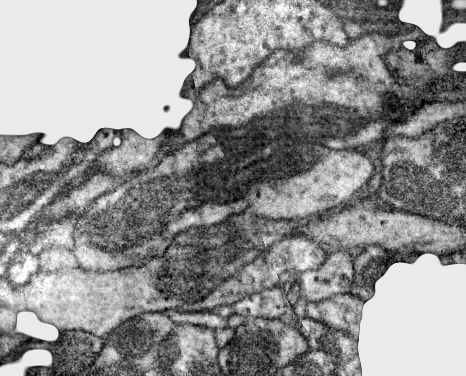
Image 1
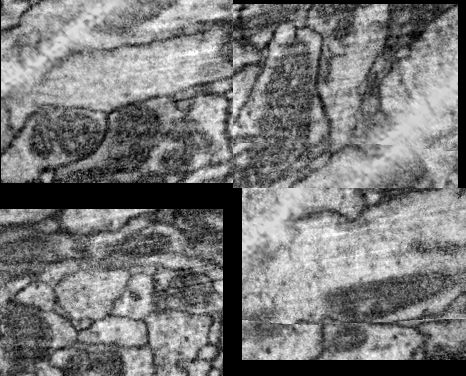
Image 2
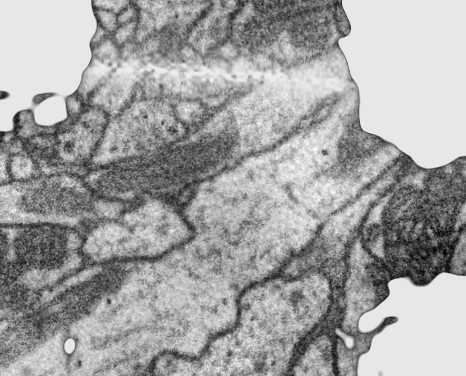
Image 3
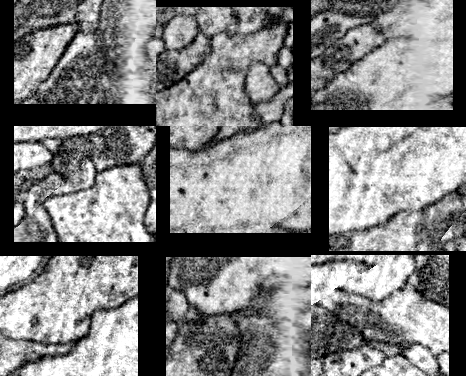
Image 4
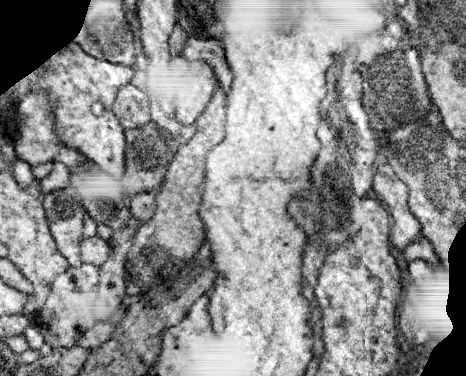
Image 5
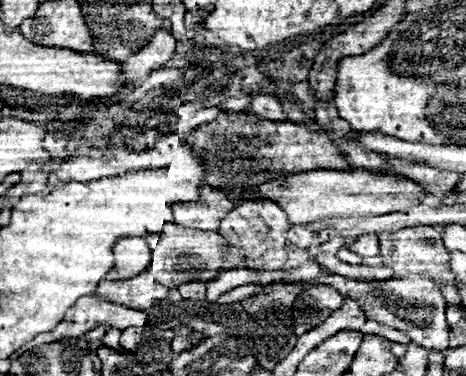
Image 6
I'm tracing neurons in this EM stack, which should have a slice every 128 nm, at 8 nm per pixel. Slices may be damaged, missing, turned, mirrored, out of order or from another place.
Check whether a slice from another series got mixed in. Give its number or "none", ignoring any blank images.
none

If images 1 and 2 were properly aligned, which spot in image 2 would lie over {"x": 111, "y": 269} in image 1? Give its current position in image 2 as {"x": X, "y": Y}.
{"x": 125, "y": 53}

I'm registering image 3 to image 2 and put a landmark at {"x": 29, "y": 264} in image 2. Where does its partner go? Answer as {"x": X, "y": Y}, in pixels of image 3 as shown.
{"x": 211, "y": 134}

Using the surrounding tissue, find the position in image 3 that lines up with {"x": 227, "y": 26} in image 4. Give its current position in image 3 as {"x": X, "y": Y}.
{"x": 68, "y": 126}

